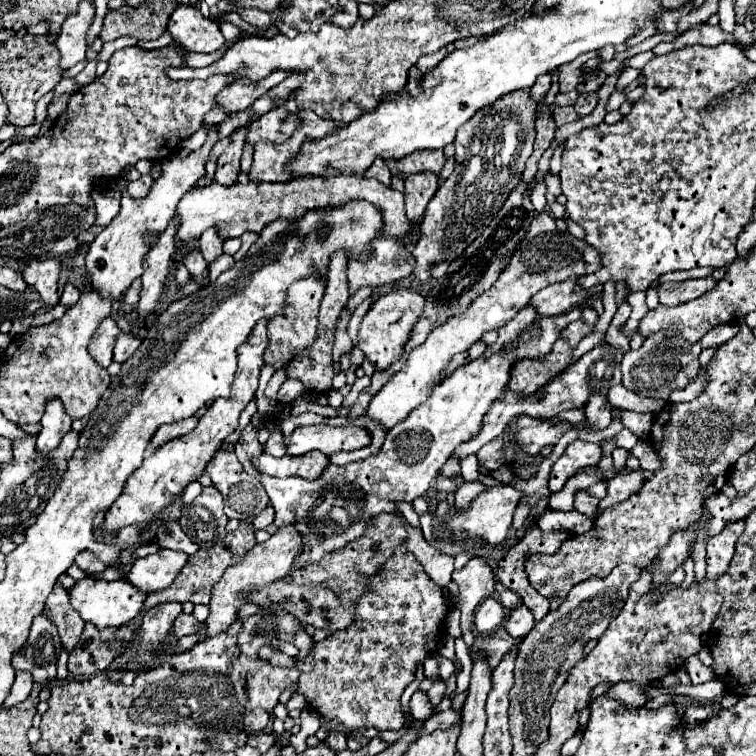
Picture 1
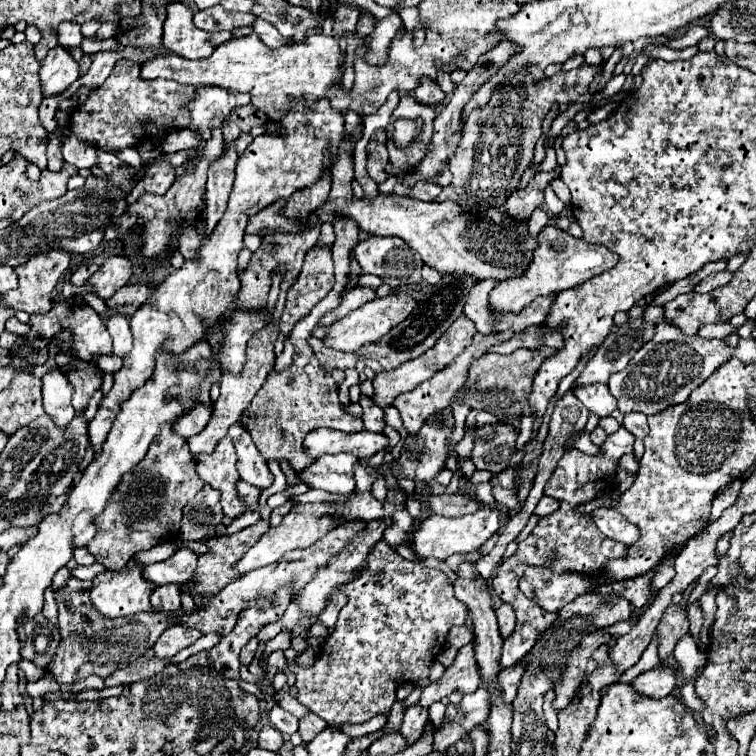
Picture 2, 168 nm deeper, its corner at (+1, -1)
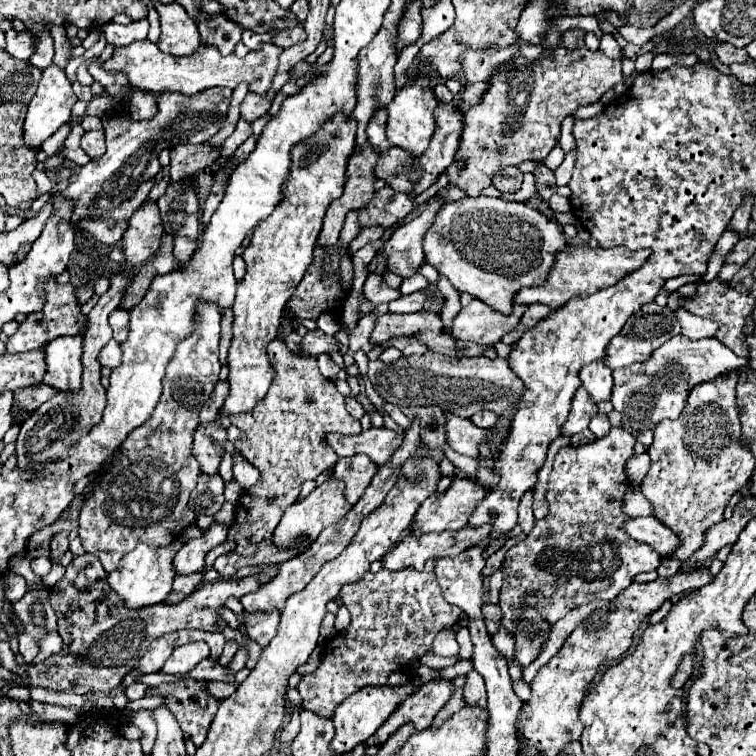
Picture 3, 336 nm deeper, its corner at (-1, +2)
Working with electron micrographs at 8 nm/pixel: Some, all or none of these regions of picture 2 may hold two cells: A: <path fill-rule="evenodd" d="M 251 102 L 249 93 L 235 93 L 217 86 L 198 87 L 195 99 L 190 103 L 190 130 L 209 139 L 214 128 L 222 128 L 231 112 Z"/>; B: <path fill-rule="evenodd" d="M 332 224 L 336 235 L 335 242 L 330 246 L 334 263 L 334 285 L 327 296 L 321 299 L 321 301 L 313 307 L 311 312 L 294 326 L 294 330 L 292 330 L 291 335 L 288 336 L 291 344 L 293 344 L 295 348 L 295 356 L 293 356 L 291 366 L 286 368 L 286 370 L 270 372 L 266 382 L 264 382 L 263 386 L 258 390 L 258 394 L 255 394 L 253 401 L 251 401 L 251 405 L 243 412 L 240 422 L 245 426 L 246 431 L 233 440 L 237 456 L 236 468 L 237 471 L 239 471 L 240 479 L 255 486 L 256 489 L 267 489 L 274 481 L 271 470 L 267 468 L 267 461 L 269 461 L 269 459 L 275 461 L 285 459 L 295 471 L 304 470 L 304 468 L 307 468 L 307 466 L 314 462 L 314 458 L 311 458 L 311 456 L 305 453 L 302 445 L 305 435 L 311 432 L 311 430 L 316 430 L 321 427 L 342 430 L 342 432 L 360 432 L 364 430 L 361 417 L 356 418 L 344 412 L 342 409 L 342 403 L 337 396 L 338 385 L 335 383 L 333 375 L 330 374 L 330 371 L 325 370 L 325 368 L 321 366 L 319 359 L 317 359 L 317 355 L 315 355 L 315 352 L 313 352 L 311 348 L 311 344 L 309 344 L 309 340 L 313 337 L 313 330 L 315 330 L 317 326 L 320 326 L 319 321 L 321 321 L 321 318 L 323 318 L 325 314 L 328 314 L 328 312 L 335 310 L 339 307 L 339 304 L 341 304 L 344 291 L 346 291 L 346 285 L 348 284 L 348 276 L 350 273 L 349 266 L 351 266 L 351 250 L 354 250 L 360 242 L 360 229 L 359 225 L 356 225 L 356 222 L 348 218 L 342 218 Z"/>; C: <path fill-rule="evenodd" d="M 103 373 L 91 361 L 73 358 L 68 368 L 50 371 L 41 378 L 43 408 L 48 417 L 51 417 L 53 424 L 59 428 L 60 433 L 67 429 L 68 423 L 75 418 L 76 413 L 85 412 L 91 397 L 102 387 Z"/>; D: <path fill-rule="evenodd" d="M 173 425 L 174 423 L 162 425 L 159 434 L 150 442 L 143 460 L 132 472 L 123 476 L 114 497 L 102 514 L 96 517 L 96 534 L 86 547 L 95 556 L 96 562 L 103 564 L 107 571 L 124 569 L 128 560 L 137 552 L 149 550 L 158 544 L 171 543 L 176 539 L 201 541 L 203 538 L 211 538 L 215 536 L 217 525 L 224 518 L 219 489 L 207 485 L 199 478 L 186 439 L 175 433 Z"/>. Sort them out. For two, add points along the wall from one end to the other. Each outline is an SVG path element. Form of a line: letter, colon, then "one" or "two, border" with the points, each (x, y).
A: one
B: two, border (246, 431), (256, 449), (266, 461)
C: two, border (63, 369), (63, 375), (73, 390), (71, 404), (76, 412)
D: two, border (205, 482), (182, 509), (178, 538)

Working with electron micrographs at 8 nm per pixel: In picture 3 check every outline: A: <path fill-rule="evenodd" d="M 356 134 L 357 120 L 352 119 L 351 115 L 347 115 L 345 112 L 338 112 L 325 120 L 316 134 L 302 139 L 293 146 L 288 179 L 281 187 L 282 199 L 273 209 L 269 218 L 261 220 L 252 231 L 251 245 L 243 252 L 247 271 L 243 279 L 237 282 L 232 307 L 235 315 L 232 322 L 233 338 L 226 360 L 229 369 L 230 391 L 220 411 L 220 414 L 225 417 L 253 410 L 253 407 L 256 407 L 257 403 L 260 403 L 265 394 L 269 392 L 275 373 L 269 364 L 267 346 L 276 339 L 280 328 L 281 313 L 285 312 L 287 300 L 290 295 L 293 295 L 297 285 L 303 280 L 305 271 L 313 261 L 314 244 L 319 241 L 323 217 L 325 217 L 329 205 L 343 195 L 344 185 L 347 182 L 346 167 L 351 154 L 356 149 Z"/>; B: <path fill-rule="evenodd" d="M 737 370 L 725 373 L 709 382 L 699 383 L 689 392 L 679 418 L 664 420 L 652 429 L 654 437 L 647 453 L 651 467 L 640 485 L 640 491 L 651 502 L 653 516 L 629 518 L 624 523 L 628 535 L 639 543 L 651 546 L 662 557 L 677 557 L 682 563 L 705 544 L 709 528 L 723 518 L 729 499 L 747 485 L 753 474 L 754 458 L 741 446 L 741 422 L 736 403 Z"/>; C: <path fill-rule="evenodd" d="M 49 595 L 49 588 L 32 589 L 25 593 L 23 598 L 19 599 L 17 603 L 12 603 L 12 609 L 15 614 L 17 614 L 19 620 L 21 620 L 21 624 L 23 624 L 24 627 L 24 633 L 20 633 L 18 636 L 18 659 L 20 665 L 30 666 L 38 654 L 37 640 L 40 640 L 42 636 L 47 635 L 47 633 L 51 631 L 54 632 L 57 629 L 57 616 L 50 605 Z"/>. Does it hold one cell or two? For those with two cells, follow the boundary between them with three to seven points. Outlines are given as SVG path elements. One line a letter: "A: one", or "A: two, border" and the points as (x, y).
A: one
B: two, border (653, 516), (668, 526), (680, 538), (680, 544), (672, 552), (672, 555)
C: one

